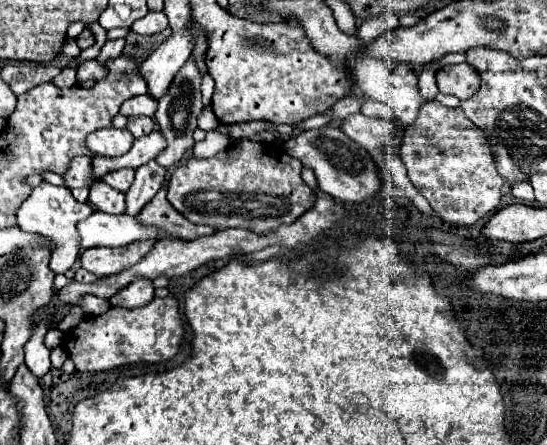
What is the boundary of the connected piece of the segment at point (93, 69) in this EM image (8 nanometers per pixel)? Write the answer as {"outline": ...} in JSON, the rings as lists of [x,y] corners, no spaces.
{"outline":[[[84,61],[80,67],[78,67],[78,73],[76,73],[76,81],[82,83],[82,81],[102,81],[106,79],[106,69],[102,69],[98,63],[94,61]]]}

